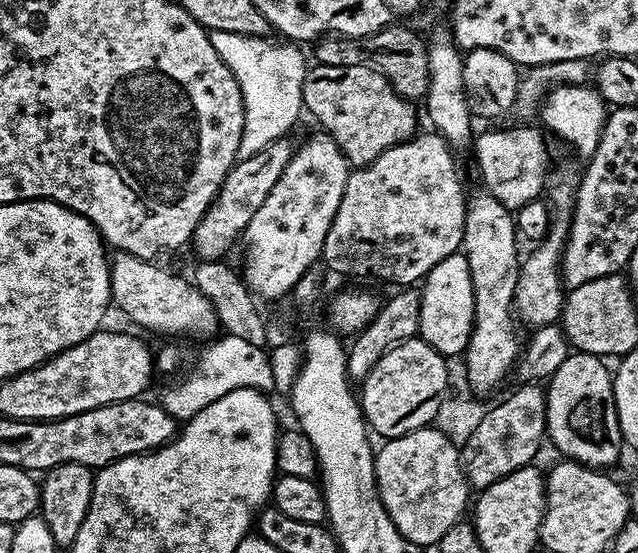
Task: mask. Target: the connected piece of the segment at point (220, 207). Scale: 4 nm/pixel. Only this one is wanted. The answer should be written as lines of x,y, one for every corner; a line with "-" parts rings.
288,137
275,140
263,148
263,152
255,152
255,156
247,156
234,162
223,184
217,189
213,203
207,208
205,215
199,220
191,239
191,246
197,249
200,261
215,261
226,257
224,255
232,246
233,241
244,235
247,224
251,224
251,216
263,208
263,200
275,188
276,181
283,174
295,149
294,143
289,143

